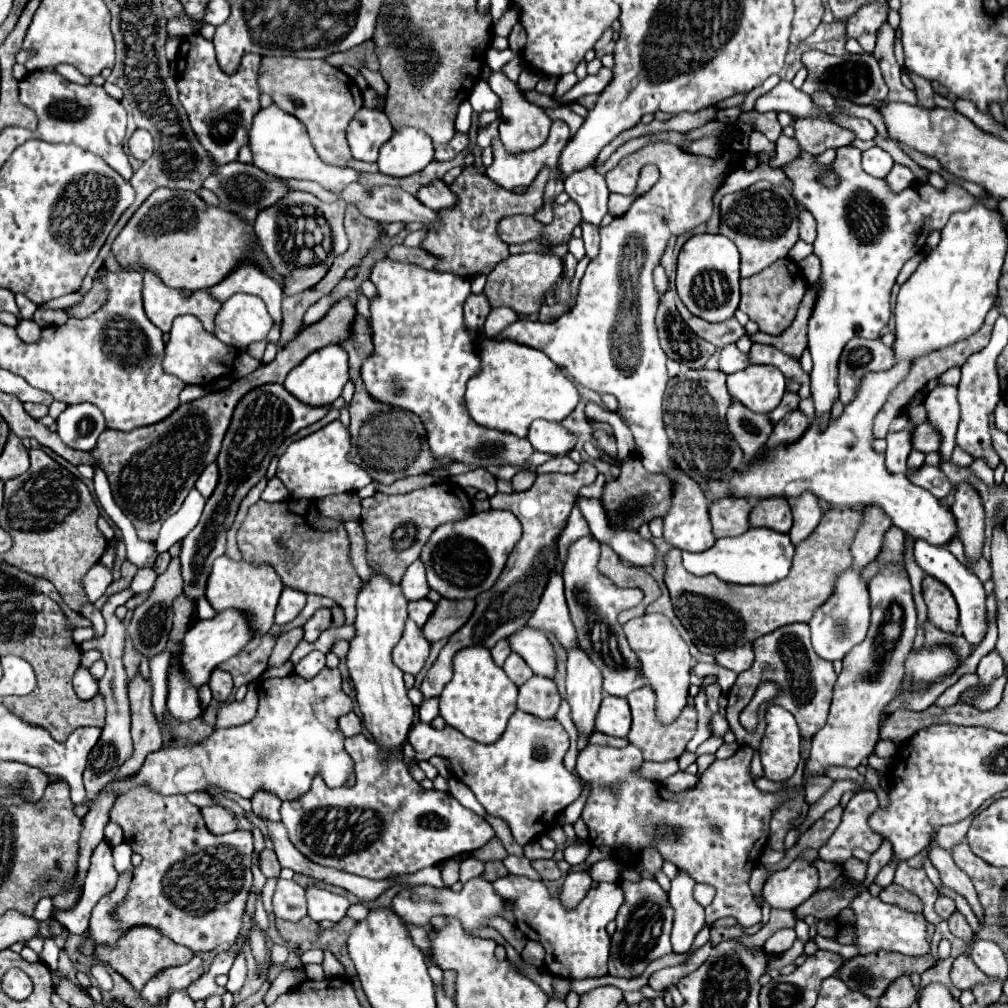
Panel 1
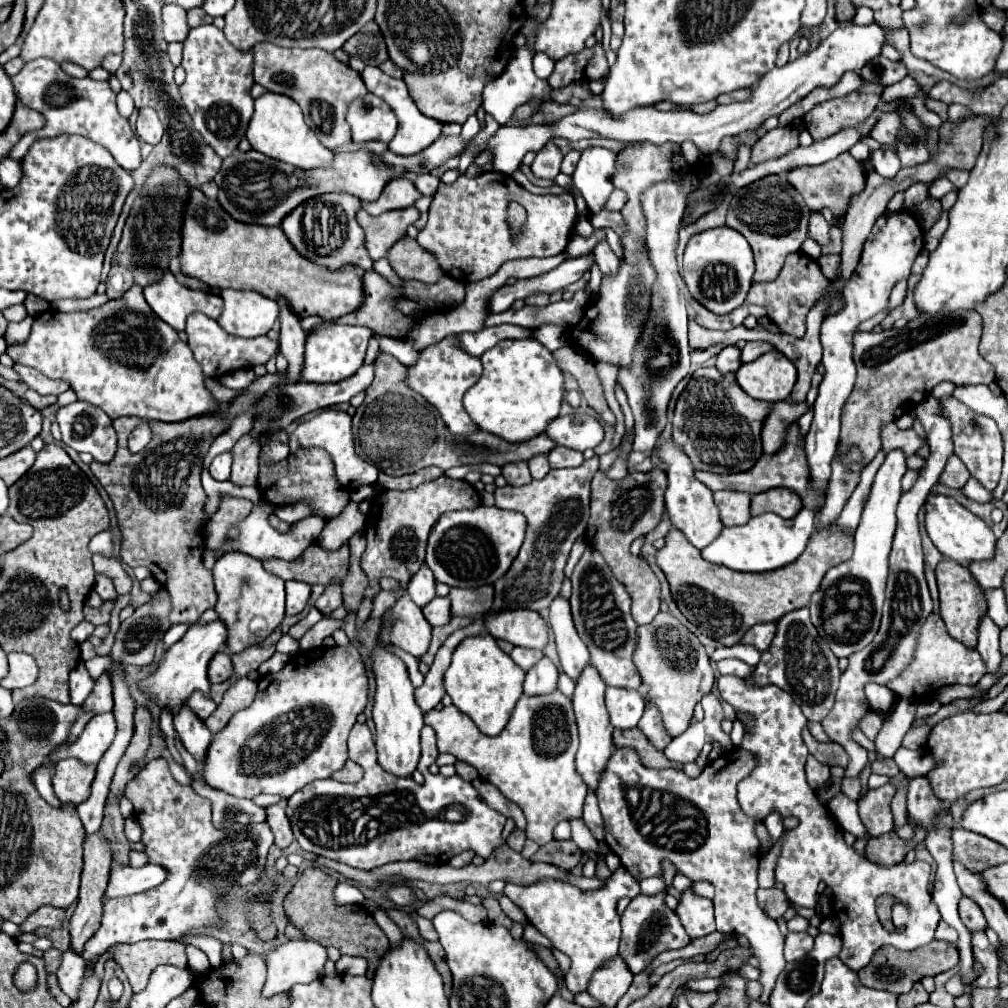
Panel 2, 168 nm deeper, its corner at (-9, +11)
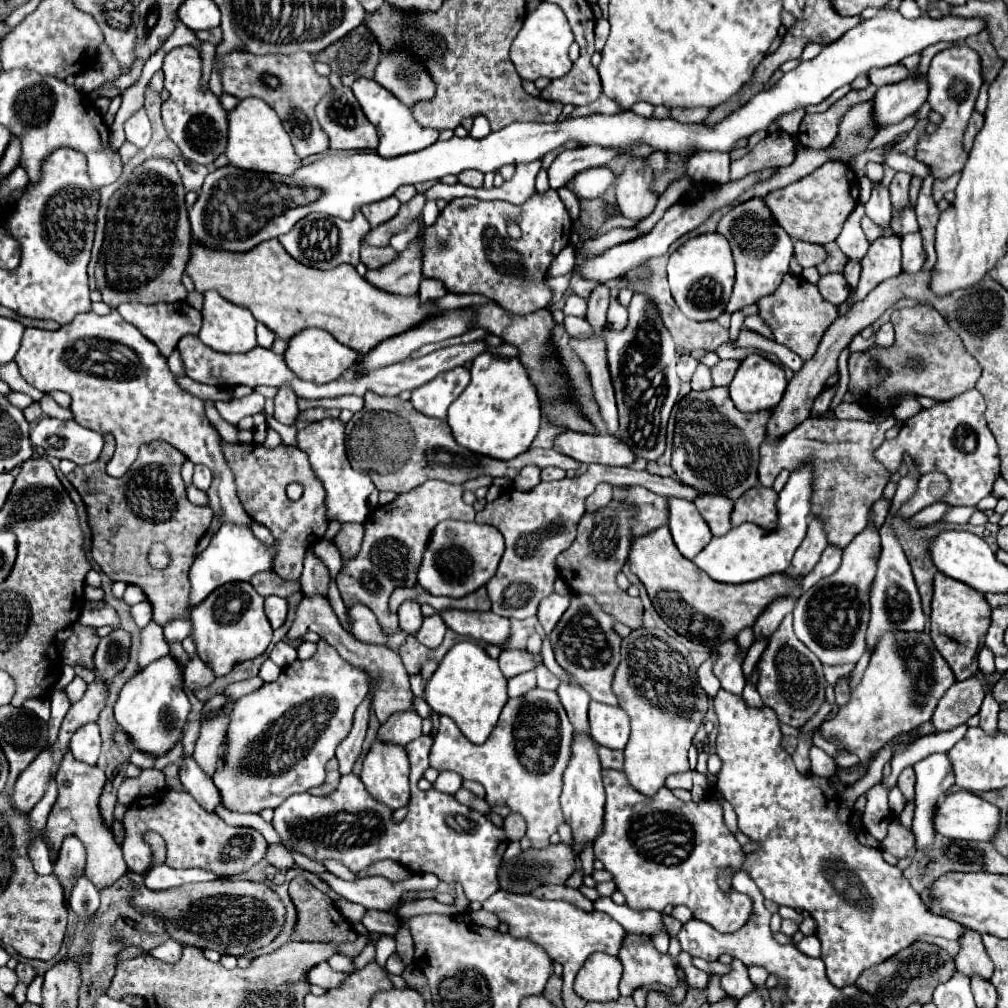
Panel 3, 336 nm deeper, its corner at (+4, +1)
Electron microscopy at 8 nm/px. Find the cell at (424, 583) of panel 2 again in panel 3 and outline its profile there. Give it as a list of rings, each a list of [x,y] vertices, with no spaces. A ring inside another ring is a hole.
[[[405,601],[399,607],[399,629],[405,631],[407,635],[415,635],[423,623],[421,607],[415,601]]]

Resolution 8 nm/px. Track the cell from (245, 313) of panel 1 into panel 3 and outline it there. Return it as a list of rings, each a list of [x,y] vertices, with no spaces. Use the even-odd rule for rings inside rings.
[[[205,291],[203,295],[205,295],[203,309],[201,309],[203,325],[201,325],[201,331],[197,337],[207,347],[211,347],[213,351],[219,351],[219,353],[247,353],[247,351],[251,351],[257,345],[257,337],[255,337],[257,321],[253,317],[253,313],[245,307],[229,303],[217,291]]]

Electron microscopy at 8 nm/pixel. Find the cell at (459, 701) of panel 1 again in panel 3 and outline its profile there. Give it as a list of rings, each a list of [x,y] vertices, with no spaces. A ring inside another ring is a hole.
[[[463,641],[451,647],[437,671],[425,685],[425,701],[439,715],[449,715],[471,743],[485,743],[497,725],[499,713],[507,703],[507,679],[495,659],[477,643]]]

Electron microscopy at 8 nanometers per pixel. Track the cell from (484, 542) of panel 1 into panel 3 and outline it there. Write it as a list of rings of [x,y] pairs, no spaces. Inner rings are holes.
[[[443,521],[435,527],[431,541],[425,549],[425,557],[417,575],[419,585],[431,595],[443,595],[453,599],[465,597],[477,591],[479,587],[487,585],[487,581],[497,571],[503,551],[503,535],[499,535],[495,527],[465,521]]]

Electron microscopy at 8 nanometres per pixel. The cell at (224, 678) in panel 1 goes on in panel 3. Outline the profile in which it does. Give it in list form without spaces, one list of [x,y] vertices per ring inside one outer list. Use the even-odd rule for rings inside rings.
[[[193,657],[183,671],[183,679],[189,689],[201,689],[209,687],[215,681],[215,675],[199,657]]]

